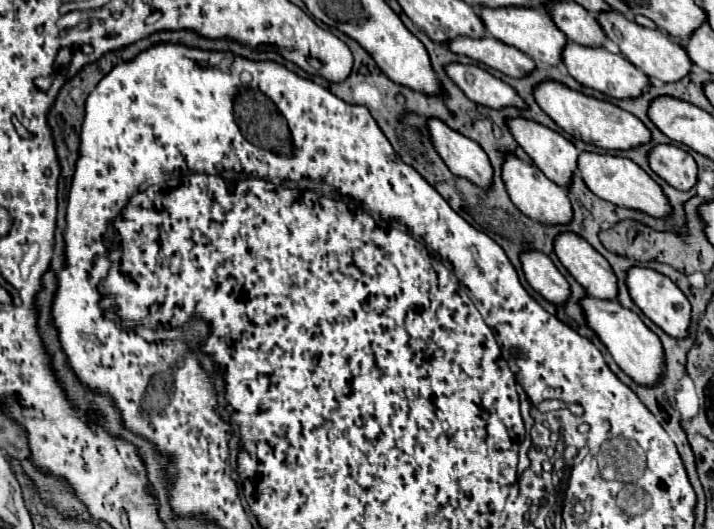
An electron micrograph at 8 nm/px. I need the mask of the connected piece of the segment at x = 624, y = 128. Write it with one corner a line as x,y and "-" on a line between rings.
543,80
539,84
533,86
533,98
539,104
539,108
557,124
561,126
567,134
595,144
599,148
605,150
629,150
633,146
645,144
651,138
651,132
645,128
645,124
635,118
633,114
629,114
627,110
605,102
605,100
597,100
593,96
587,96
583,92
571,90
569,86
557,82
557,80

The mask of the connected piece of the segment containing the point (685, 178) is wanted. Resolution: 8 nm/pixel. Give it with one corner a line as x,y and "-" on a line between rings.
657,144
647,154
649,168
677,190
689,190
697,180
693,156
673,144

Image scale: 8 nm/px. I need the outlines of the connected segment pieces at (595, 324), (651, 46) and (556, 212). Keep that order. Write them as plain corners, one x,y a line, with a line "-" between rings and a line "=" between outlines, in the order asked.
585,296
585,298
581,298
579,304
583,308
587,326
607,346
607,350
613,356
613,360
617,362
617,366
627,376
631,376
637,384
653,386
653,382
657,382
657,374
661,374
661,370
663,370
663,346
661,346
659,338
641,322
641,318
615,300
601,300
595,296
=
617,10
597,12
597,22
599,22
599,26
603,28
605,36
607,36
609,40
613,40
613,42
619,46
621,54
623,54
633,66
637,66
639,70
643,70
649,78
657,78
657,80
661,80
661,82
677,82
677,80
681,80
681,78
689,72
689,68
691,68
689,56
685,54
685,50
683,50
679,44
671,42
669,36
663,34
661,30
643,28
643,26
639,26
637,22
625,18
625,16
623,16
621,12
617,12
=
505,152
503,154
503,166
501,166
501,176
505,182
505,188
509,192
511,202
527,216
531,216
537,222
545,222
545,224
567,224
573,210
567,198
567,192
555,184
553,180
549,180
537,166
523,162
519,156
515,156
513,152

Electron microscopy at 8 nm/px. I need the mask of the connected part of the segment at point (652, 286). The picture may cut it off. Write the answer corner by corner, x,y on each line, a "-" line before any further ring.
631,266
627,270
627,288
631,294
631,300
641,308
641,312
651,318
659,328
663,328
669,336
681,338
687,334
689,326
689,312
691,304
685,298
685,294
663,274
651,270
651,268
641,268
641,266

